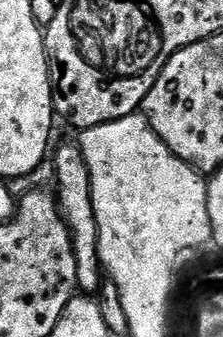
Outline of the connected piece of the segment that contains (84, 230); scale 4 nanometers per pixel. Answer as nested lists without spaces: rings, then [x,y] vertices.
[[[75,142],[72,143],[64,143],[60,148],[55,148],[54,151],[54,159],[56,155],[56,187],[54,186],[54,194],[58,200],[58,206],[60,209],[60,216],[64,219],[64,224],[68,227],[68,232],[70,233],[70,237],[72,238],[72,248],[74,249],[74,261],[76,262],[76,285],[77,288],[85,296],[95,296],[97,292],[99,292],[102,284],[105,282],[106,275],[100,266],[100,250],[98,249],[98,221],[96,220],[96,214],[94,213],[94,205],[92,204],[92,182],[90,181],[90,169],[86,169],[86,157],[82,157],[82,153],[80,152],[79,146]]]

